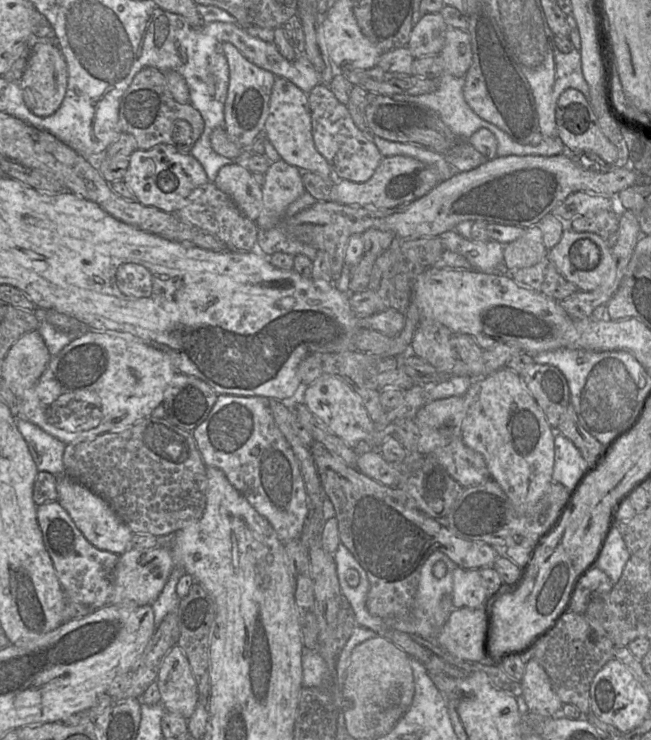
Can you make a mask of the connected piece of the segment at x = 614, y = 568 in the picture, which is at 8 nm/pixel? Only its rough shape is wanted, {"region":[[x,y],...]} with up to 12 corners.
{"region":[[616,526],[593,565],[614,585],[631,554]]}

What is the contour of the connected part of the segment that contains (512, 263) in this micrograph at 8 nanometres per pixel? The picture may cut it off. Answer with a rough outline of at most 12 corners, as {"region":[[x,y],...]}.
{"region":[[538,226],[504,247],[508,272],[548,256]]}

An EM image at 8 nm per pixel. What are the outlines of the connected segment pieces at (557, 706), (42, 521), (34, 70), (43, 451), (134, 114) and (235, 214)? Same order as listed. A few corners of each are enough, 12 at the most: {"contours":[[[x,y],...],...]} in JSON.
{"contours":[[[533,658],[521,685],[529,711],[561,715],[563,703]],[[58,501],[37,521],[66,598],[110,603],[119,555]],[[33,40],[19,81],[25,105],[60,107],[67,65],[52,41]],[[27,420],[17,427],[37,470],[64,475],[66,445]],[[140,70],[120,101],[120,130],[141,150],[189,154],[203,117]],[[214,182],[175,214],[229,250],[257,248],[259,228]]]}

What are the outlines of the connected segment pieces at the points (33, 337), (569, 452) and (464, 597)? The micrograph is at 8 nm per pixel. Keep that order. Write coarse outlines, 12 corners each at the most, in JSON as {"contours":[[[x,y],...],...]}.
{"contours":[[[37,330],[2,360],[2,380],[22,399],[51,354]],[[555,432],[552,483],[573,493],[590,470],[575,445]],[[455,568],[454,609],[483,608],[478,570]]]}

